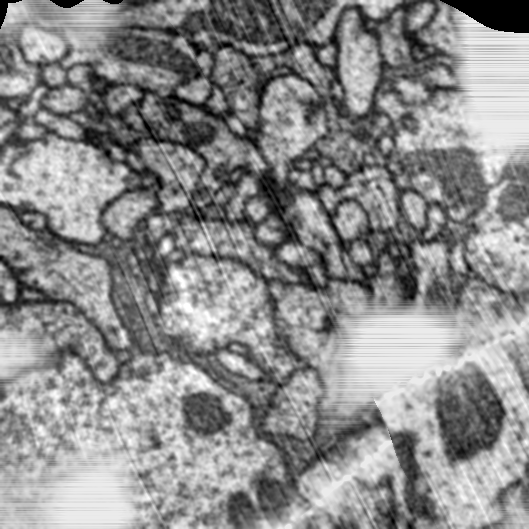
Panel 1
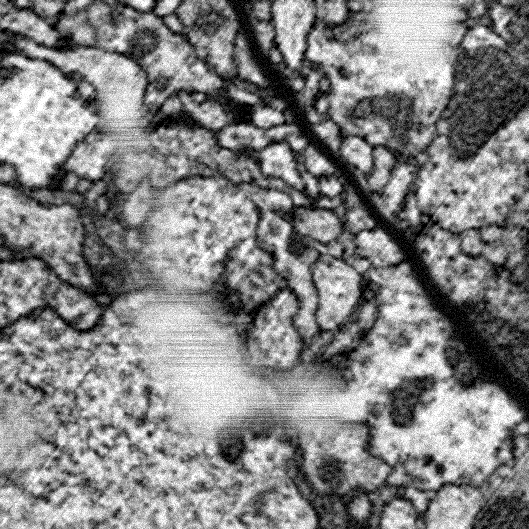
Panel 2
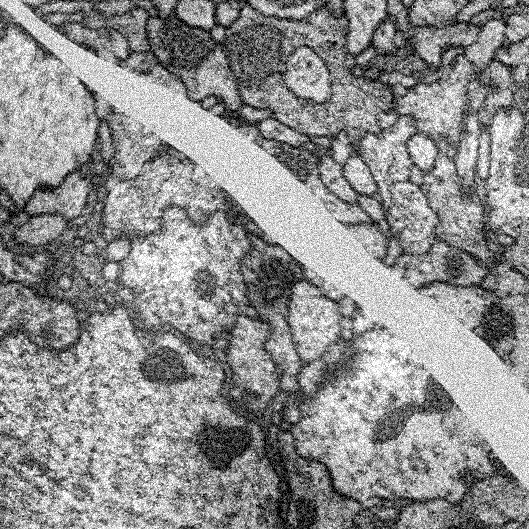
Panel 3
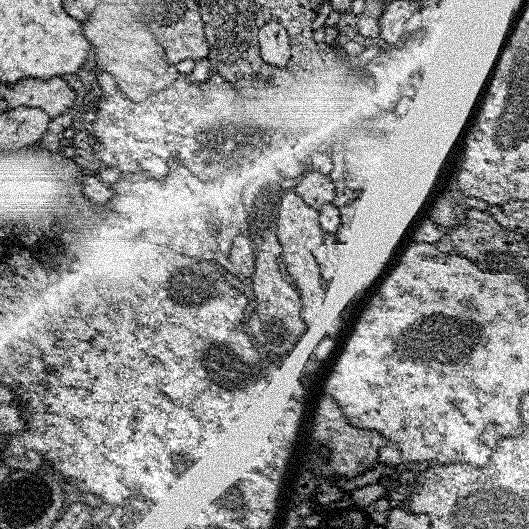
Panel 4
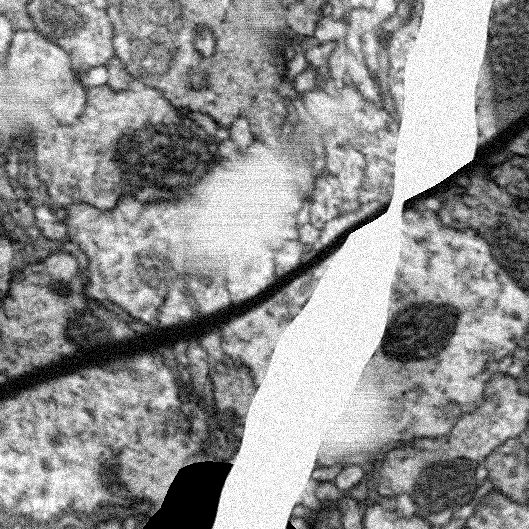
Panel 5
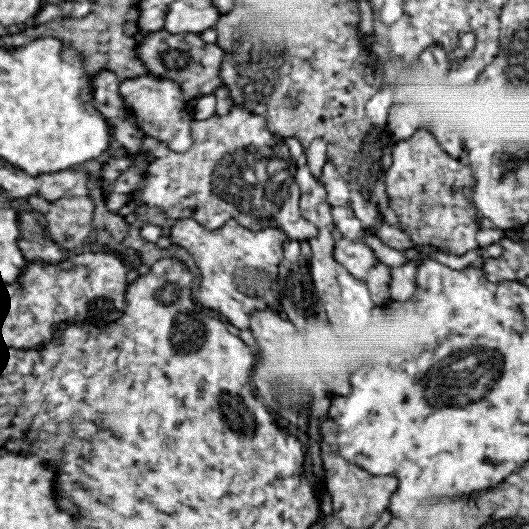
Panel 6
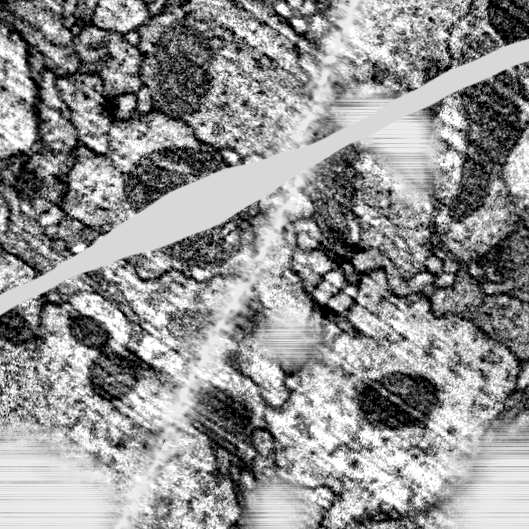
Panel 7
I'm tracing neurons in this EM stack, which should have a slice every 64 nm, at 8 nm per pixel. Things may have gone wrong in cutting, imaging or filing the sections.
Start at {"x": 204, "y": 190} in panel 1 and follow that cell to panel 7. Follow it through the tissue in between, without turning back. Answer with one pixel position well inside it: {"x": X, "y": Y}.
{"x": 103, "y": 53}

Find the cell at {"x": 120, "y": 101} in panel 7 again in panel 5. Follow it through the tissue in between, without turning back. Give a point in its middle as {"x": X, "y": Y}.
{"x": 97, "y": 78}

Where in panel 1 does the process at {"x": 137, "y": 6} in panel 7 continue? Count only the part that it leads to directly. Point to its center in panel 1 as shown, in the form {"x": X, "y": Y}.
{"x": 197, "y": 92}

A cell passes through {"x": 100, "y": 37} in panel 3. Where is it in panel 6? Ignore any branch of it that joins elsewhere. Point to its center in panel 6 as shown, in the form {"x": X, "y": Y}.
{"x": 109, "y": 103}

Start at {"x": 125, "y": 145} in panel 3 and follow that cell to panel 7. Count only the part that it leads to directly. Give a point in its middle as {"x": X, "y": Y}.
{"x": 90, "y": 116}

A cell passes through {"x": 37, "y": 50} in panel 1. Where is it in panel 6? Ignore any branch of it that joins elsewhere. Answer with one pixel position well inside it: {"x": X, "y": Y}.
{"x": 17, "y": 5}

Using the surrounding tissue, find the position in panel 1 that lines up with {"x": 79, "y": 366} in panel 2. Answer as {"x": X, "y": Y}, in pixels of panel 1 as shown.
{"x": 89, "y": 419}

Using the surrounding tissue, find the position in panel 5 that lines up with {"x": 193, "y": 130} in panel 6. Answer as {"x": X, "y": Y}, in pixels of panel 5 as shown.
{"x": 81, "y": 98}

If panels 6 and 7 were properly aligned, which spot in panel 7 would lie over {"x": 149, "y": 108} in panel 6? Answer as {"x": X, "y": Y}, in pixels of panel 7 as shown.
{"x": 75, "y": 108}

